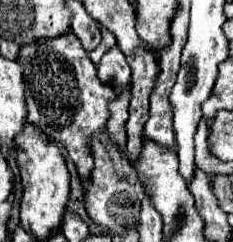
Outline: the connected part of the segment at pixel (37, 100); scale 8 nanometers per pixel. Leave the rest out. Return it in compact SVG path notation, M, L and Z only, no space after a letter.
M67 31L63 37L23 45L19 49L17 63L23 67L27 121L37 125L53 141L63 143L81 179L85 181L93 167L89 139L91 133L105 131L109 103L115 99L115 91L99 81L95 65L71 31Z

